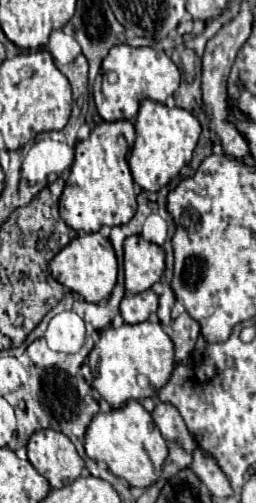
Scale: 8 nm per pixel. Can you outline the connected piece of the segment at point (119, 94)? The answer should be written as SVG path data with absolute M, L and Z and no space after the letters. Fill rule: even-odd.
M120 44L112 48L112 52L104 58L100 80L92 87L93 98L98 108L98 114L106 122L118 122L118 120L136 120L138 108L142 100L154 100L164 104L168 96L174 94L174 90L180 84L180 72L174 66L174 62L156 48L132 48L128 44ZM114 72L118 80L114 84L108 82L108 74Z

